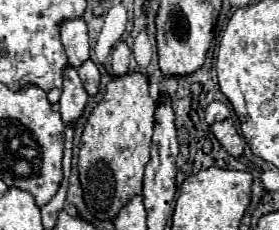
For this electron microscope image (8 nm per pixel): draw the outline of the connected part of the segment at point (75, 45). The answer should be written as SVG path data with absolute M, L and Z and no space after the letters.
M71 19L61 23L61 43L67 51L69 65L79 69L81 63L89 59L89 41L87 41L87 25L83 19Z

